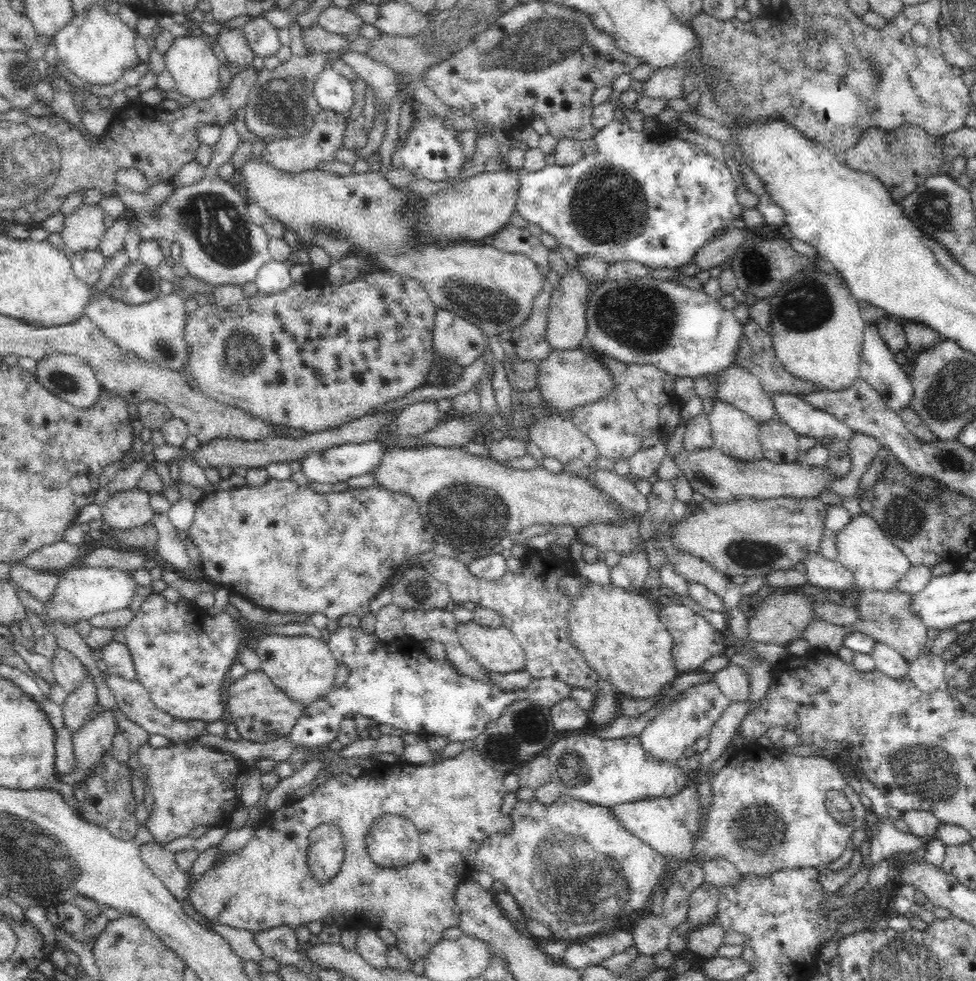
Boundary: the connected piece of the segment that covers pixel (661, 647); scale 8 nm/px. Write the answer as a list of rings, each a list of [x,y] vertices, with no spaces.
[[[591,582],[582,586],[570,610],[570,629],[571,640],[583,653],[586,664],[597,672],[602,681],[610,683],[617,693],[624,693],[626,697],[648,698],[664,693],[675,678],[681,675],[674,665],[672,635],[660,622],[655,602],[647,593],[632,594],[611,582],[608,585]]]

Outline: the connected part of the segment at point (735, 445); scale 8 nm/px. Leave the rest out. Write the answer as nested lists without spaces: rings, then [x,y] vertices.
[[[715,399],[708,418],[715,449],[747,462],[760,462],[764,459],[759,438],[760,425],[748,414],[732,404]]]

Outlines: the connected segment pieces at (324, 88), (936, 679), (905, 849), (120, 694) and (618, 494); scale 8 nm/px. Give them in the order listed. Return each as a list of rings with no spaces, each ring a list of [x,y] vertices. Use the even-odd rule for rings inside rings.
[[[325,69],[318,74],[313,84],[313,96],[323,111],[347,115],[355,107],[355,86],[348,78],[342,78],[334,69]]]
[[[922,654],[909,664],[907,678],[922,692],[944,687],[946,663],[938,654]]]
[[[880,817],[877,821],[877,833],[871,840],[869,858],[863,860],[861,866],[878,865],[881,860],[888,860],[899,852],[913,854],[920,848],[927,848],[929,841],[925,837],[917,837],[904,833],[894,827],[893,819]]]
[[[103,673],[108,688],[115,694],[116,706],[124,712],[124,716],[138,726],[142,726],[148,734],[160,734],[169,738],[174,743],[185,743],[188,740],[196,739],[206,733],[207,723],[202,720],[182,720],[156,708],[150,700],[150,695],[138,680],[126,680],[120,676],[112,676],[110,673]]]
[[[596,470],[594,481],[599,490],[606,492],[613,500],[618,500],[626,510],[638,515],[643,515],[648,510],[648,499],[644,496],[633,482],[625,480],[614,471]]]

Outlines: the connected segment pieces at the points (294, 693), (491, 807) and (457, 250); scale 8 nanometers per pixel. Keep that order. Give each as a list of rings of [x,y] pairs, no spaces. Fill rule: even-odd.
[[[266,635],[258,640],[255,650],[260,657],[261,667],[272,683],[286,693],[292,700],[303,704],[306,709],[318,698],[324,698],[334,688],[334,677],[338,663],[328,646],[326,639],[310,638],[310,635],[285,636]]]
[[[465,748],[460,754],[452,758],[443,758],[433,765],[412,765],[398,761],[381,766],[378,774],[379,776],[377,778],[366,778],[366,776],[354,777],[347,771],[340,771],[328,777],[324,783],[310,794],[298,800],[288,801],[276,808],[276,810],[270,812],[260,821],[259,826],[255,830],[255,835],[244,845],[244,848],[240,848],[238,852],[227,855],[225,860],[210,867],[200,876],[198,881],[194,881],[190,885],[190,904],[192,904],[196,913],[200,913],[206,921],[228,925],[232,927],[232,929],[246,930],[254,934],[278,926],[288,926],[296,930],[312,922],[319,922],[324,926],[336,926],[340,928],[340,930],[355,929],[356,931],[360,931],[361,929],[373,929],[377,932],[379,929],[385,928],[395,934],[396,945],[394,947],[398,949],[398,951],[404,953],[404,955],[408,957],[408,961],[414,963],[418,958],[424,958],[439,940],[443,939],[442,936],[446,930],[459,927],[461,913],[455,902],[457,886],[465,879],[468,879],[475,870],[475,858],[483,840],[486,840],[491,834],[509,833],[512,830],[511,816],[509,816],[509,814],[504,815],[500,811],[502,798],[504,798],[504,795],[508,792],[506,787],[504,787],[505,773],[492,768],[491,765],[487,763],[487,760],[482,758],[478,749]],[[385,814],[403,816],[404,818],[410,819],[412,823],[416,825],[420,833],[420,848],[418,860],[414,860],[412,864],[407,864],[400,868],[382,868],[368,856],[364,844],[366,831],[376,818],[380,818]],[[322,823],[334,824],[343,834],[345,841],[345,859],[343,860],[340,872],[336,874],[328,884],[318,884],[317,881],[312,878],[312,871],[308,868],[308,855],[306,855],[308,846],[310,846],[309,834],[316,826]]]
[[[406,84],[391,99],[386,115],[386,130],[378,148],[382,162],[380,172],[368,171],[362,174],[352,173],[348,176],[320,169],[305,170],[299,173],[284,172],[276,170],[276,167],[270,163],[264,163],[264,159],[260,158],[260,155],[255,157],[250,155],[242,168],[236,170],[235,178],[243,184],[243,194],[245,194],[244,198],[248,204],[255,202],[269,218],[280,220],[285,229],[292,230],[296,236],[301,238],[303,244],[324,248],[332,262],[348,255],[359,256],[360,252],[367,254],[367,256],[375,258],[383,268],[387,268],[388,272],[392,271],[416,279],[429,292],[432,302],[437,308],[449,310],[456,316],[470,320],[488,337],[501,335],[503,331],[512,331],[524,324],[532,310],[535,298],[543,287],[544,278],[540,274],[539,265],[531,257],[520,253],[502,252],[490,245],[478,246],[466,242],[430,243],[421,249],[409,246],[416,229],[417,216],[405,216],[401,210],[408,206],[408,200],[412,200],[412,197],[408,190],[394,187],[386,179],[386,172],[392,169],[392,164],[388,164],[388,160],[391,160],[392,148],[395,148],[396,140],[399,137],[400,108],[404,107],[405,100],[413,95],[413,89]]]

